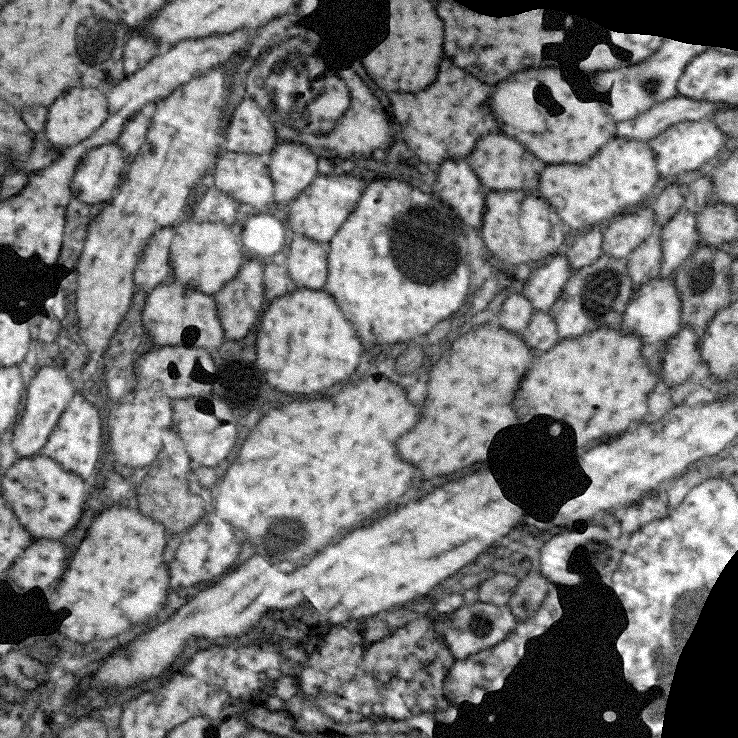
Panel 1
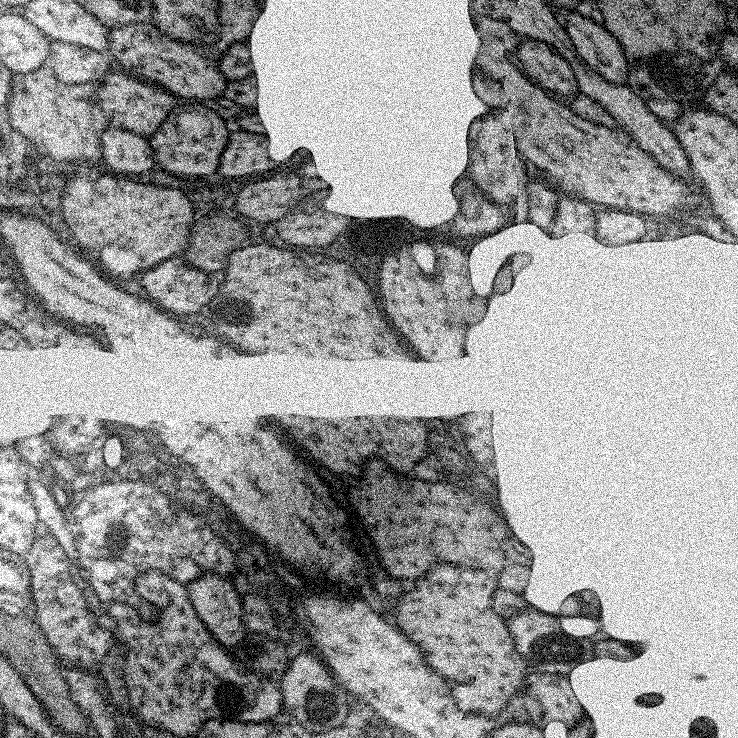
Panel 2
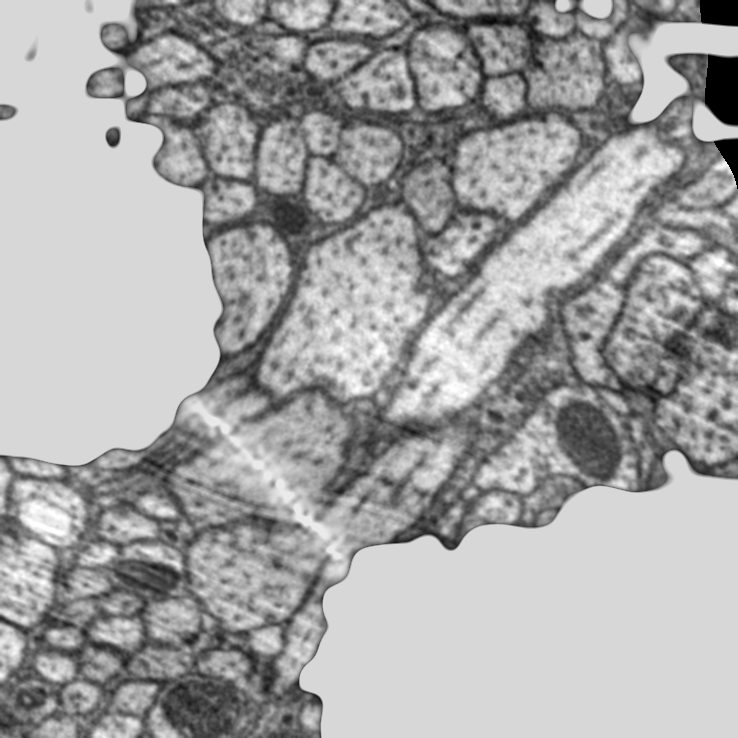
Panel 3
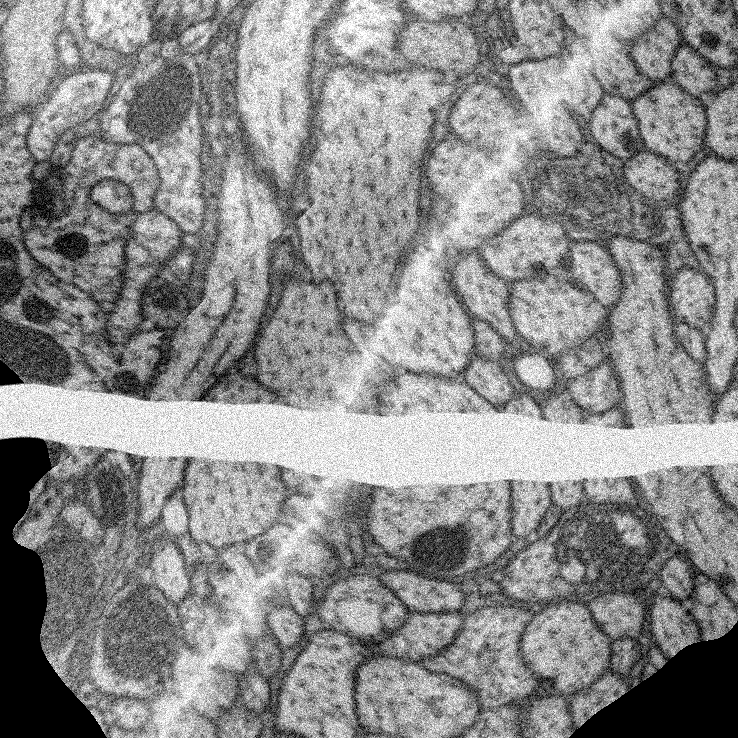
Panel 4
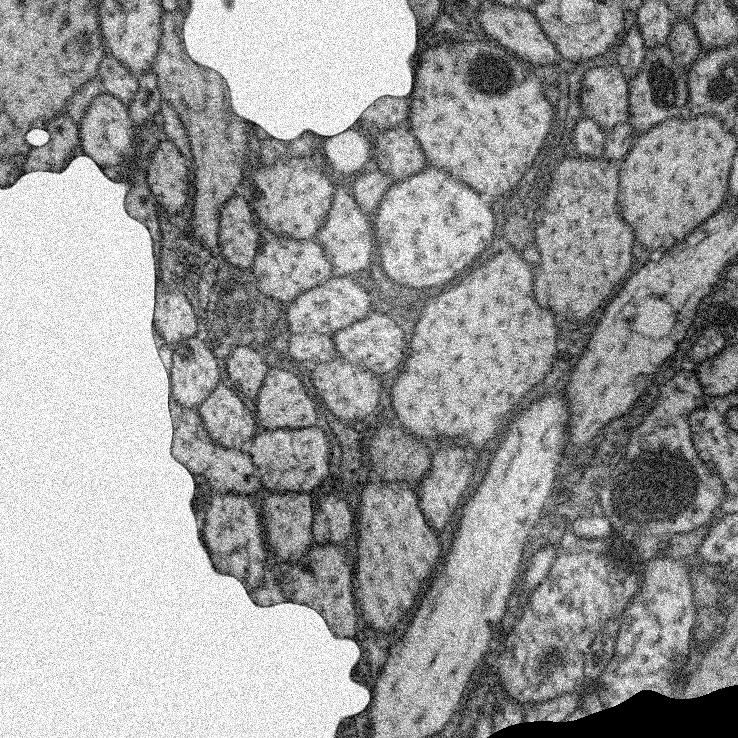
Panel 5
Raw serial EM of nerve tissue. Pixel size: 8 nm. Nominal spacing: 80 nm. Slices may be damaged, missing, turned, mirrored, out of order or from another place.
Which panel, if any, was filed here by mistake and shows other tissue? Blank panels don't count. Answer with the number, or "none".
none

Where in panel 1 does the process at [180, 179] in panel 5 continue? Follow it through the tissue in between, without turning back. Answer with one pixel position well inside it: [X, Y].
[96, 172]

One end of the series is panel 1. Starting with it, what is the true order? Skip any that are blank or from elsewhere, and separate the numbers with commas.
1, 2, 3, 4, 5

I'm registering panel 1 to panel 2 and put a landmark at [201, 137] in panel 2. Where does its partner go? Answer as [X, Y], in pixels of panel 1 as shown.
[40, 482]

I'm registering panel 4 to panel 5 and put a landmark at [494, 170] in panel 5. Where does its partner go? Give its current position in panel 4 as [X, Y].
[405, 397]

